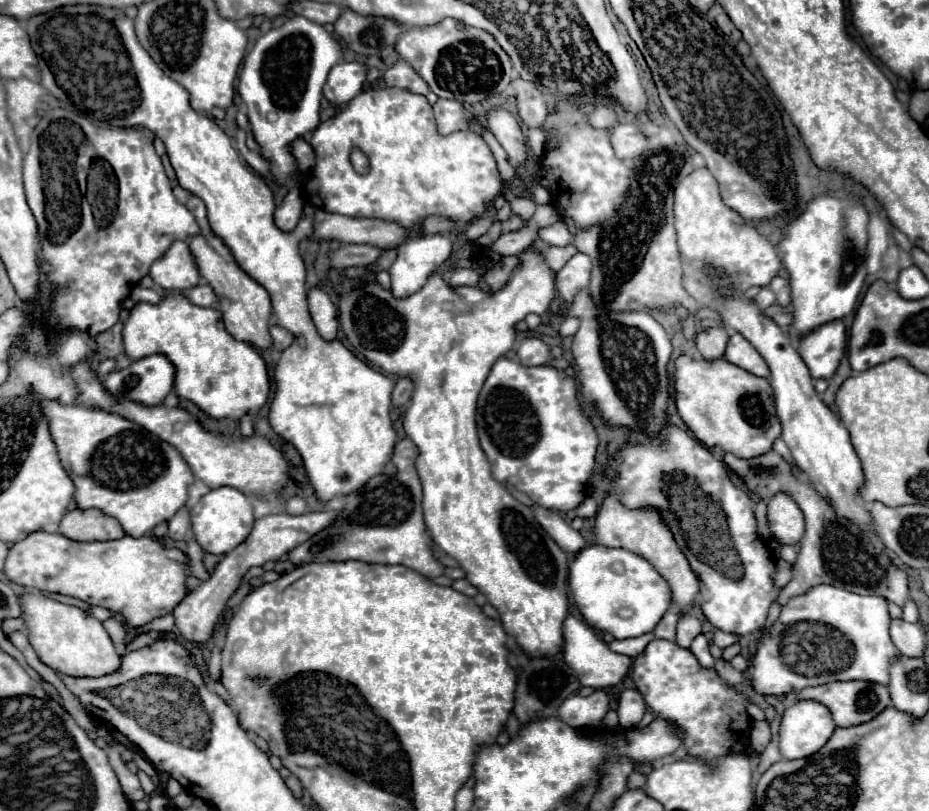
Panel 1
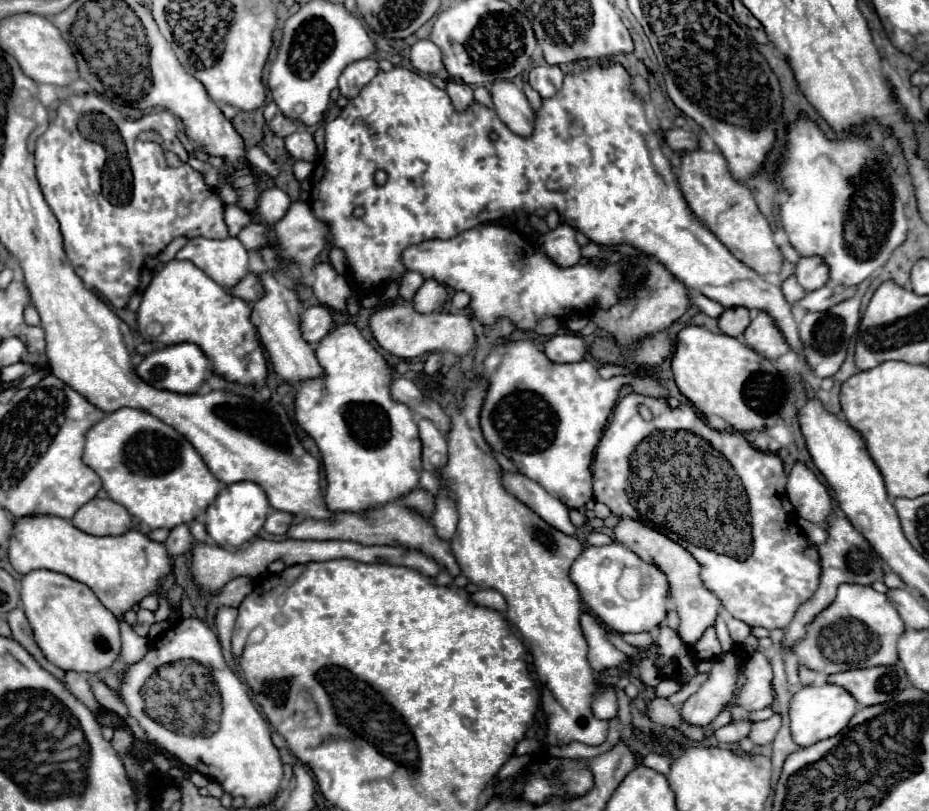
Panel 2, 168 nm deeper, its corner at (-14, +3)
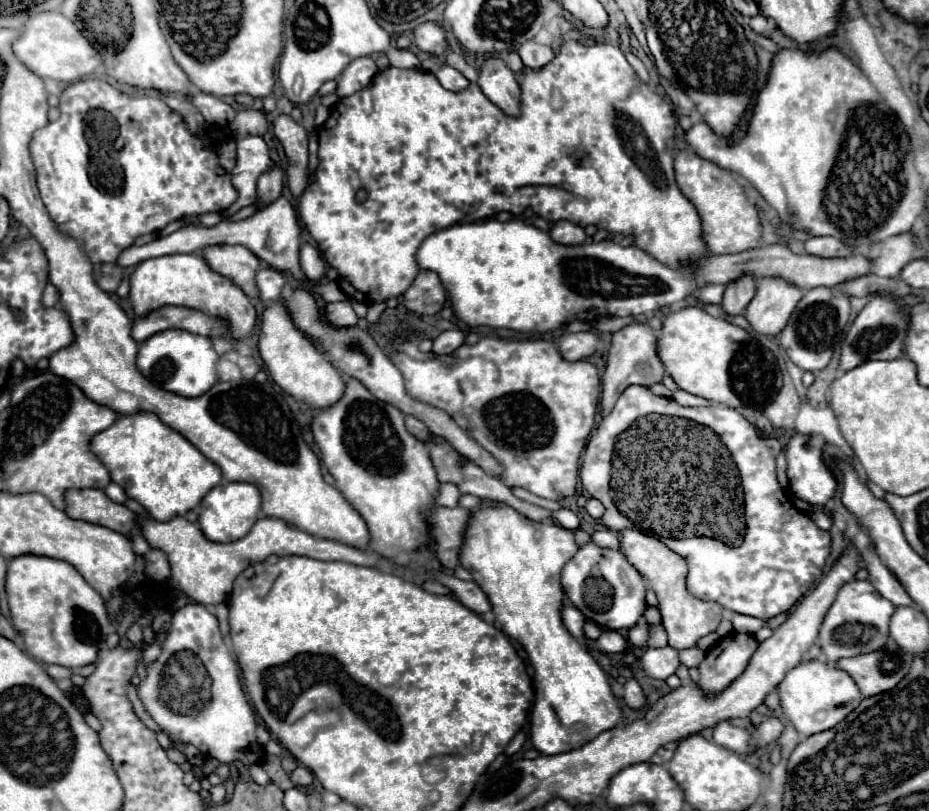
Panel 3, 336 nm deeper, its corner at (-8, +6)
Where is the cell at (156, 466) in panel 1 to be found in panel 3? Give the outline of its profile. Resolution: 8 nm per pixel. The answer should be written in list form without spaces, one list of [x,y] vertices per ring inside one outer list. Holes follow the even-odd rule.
[[[156,413],[120,415],[108,429],[92,439],[90,449],[106,465],[112,481],[118,483],[130,499],[136,499],[156,521],[186,515],[222,481],[220,467],[206,459],[184,435],[164,425]]]

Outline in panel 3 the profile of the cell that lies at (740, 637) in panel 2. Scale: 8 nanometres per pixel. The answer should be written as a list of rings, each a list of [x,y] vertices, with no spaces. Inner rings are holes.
[[[734,615],[732,623],[734,623],[734,629],[740,633],[756,633],[758,629],[762,629],[766,625],[764,619],[750,617],[750,615]]]

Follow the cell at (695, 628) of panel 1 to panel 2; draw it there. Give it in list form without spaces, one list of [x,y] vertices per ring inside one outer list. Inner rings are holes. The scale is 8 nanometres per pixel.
[[[714,626],[706,628],[702,638],[694,644],[694,656],[698,660],[716,660],[720,656],[720,644],[718,644]]]

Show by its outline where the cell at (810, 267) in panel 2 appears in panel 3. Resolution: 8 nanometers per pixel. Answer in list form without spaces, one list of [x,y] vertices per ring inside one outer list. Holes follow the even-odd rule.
[[[810,237],[806,243],[806,253],[816,257],[848,257],[854,253],[854,247],[846,245],[836,237]]]

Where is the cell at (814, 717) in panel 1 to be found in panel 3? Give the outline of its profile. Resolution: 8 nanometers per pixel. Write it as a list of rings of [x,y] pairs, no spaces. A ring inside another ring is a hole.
[[[816,659],[802,661],[794,669],[790,669],[786,677],[780,681],[780,685],[776,687],[776,693],[788,721],[796,727],[798,733],[806,737],[832,729],[842,719],[846,719],[848,713],[852,713],[864,699],[856,681],[846,671]]]

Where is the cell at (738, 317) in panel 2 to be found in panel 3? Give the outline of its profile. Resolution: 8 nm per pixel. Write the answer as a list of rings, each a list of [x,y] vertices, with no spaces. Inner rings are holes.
[[[744,273],[742,277],[730,281],[726,285],[726,291],[724,291],[724,301],[722,301],[722,307],[726,313],[730,315],[738,315],[744,311],[744,307],[752,301],[756,293],[756,279],[748,273]]]

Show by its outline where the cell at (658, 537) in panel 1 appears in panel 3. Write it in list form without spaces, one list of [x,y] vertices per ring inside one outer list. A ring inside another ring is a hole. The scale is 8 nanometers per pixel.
[[[626,529],[622,531],[620,539],[620,551],[622,555],[638,569],[638,573],[646,579],[648,587],[658,597],[658,609],[662,615],[662,625],[668,631],[668,643],[674,649],[690,649],[696,647],[698,639],[702,639],[708,633],[714,633],[722,621],[722,607],[712,601],[702,601],[698,597],[692,597],[686,591],[686,561],[672,553],[664,543],[658,539],[638,531],[638,529]]]

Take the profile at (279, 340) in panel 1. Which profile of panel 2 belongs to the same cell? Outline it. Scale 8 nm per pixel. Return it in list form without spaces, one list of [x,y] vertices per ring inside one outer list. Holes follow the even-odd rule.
[[[310,306],[300,316],[300,332],[302,338],[310,344],[316,344],[322,340],[322,336],[332,326],[332,312],[326,306]]]

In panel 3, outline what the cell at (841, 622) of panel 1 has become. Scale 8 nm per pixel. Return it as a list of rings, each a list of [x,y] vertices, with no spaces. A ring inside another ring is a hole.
[[[854,579],[844,585],[826,613],[820,629],[820,645],[828,663],[836,663],[842,657],[856,657],[882,649],[888,641],[888,617],[892,617],[894,605],[880,597],[880,593],[870,585],[870,581]]]

